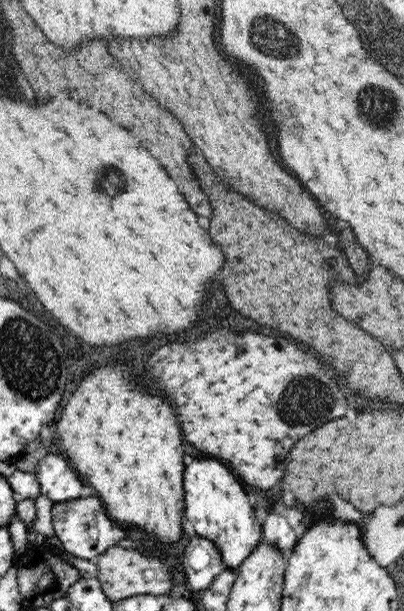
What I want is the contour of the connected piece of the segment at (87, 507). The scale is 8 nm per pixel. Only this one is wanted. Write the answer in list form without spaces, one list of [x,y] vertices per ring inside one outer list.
[[[79,497],[65,502],[54,502],[52,506],[52,525],[54,534],[62,542],[66,552],[77,558],[92,562],[105,550],[115,546],[119,540],[125,540],[129,532],[115,526],[115,522],[105,513],[105,507],[99,497]]]

